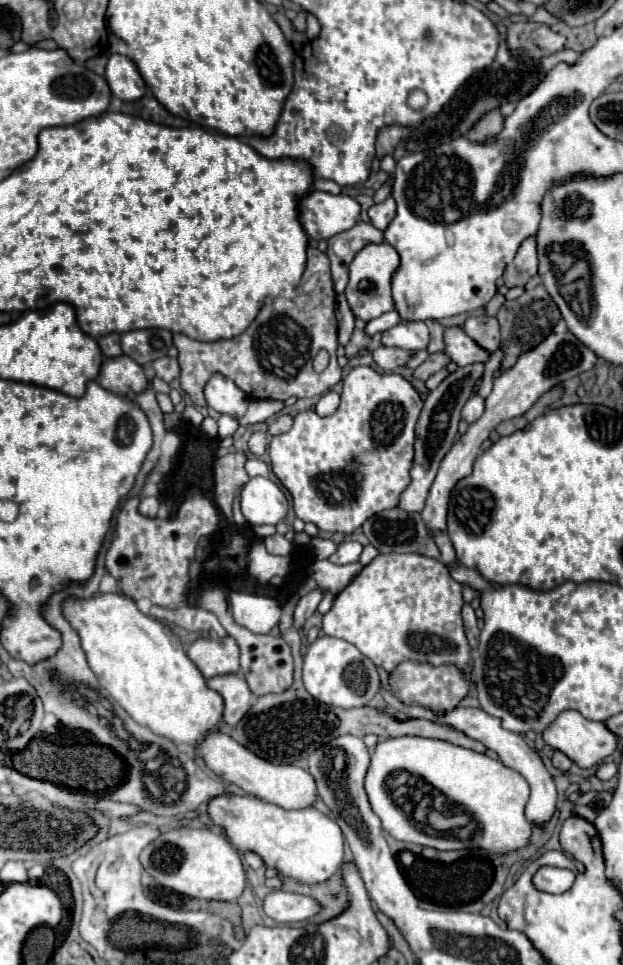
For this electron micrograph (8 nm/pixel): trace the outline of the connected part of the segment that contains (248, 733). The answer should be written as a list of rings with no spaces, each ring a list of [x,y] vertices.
[[[287,603],[283,607],[283,615],[279,621],[281,627],[281,637],[285,637],[285,641],[291,645],[293,657],[295,657],[295,681],[293,685],[279,695],[261,695],[255,699],[255,703],[251,705],[251,709],[247,711],[247,715],[237,723],[237,727],[233,727],[229,731],[229,735],[239,741],[243,747],[247,747],[251,753],[255,753],[257,757],[275,763],[275,765],[283,765],[283,763],[295,763],[303,757],[309,757],[315,749],[319,749],[319,745],[325,745],[329,741],[333,741],[339,735],[351,733],[357,737],[365,737],[367,733],[375,733],[381,739],[389,739],[389,737],[401,737],[401,735],[419,735],[419,737],[431,737],[431,739],[441,739],[465,749],[473,749],[477,753],[485,753],[485,745],[479,741],[469,739],[467,735],[463,735],[461,731],[455,731],[451,727],[445,725],[435,725],[429,723],[425,719],[411,719],[405,723],[395,721],[393,717],[381,713],[379,709],[373,707],[357,707],[357,709],[341,709],[341,707],[329,707],[325,703],[315,701],[307,689],[303,687],[301,681],[301,637],[299,631],[293,625],[293,609],[295,603]]]

